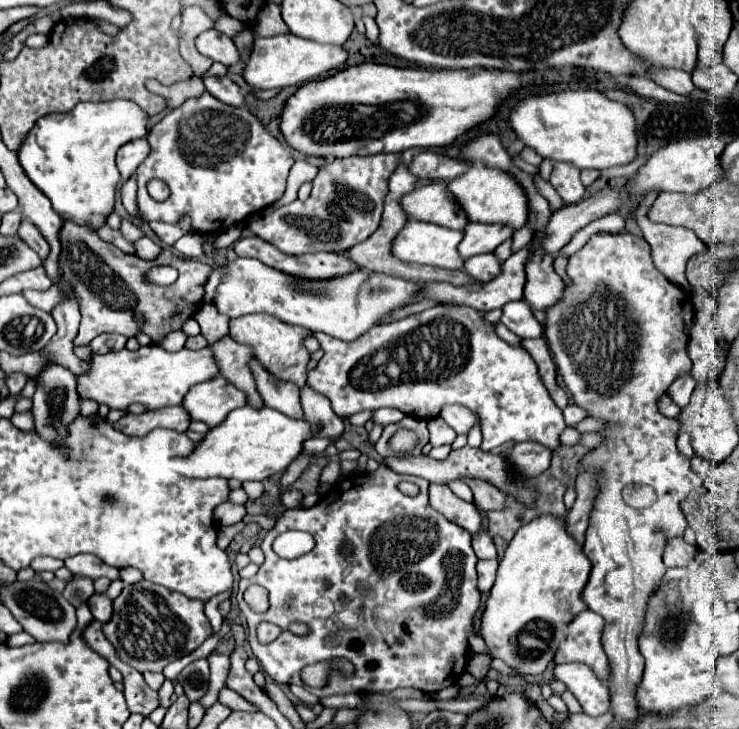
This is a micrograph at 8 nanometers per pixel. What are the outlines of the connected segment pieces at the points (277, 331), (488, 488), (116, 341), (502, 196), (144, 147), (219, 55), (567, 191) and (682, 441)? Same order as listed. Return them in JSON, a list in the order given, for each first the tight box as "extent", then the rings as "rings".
[{"extent":[229,314,313,388],"rings":[[[247,314],[247,316],[239,316],[229,320],[229,330],[231,330],[231,338],[247,344],[253,348],[255,358],[267,368],[271,370],[277,378],[281,380],[289,380],[293,384],[297,384],[299,388],[305,386],[307,382],[307,364],[309,364],[309,350],[303,346],[303,340],[307,336],[313,336],[313,332],[309,328],[303,326],[293,326],[287,324],[271,314]]]},{"extent":[463,478,505,512],"rings":[[[463,478],[463,482],[471,488],[475,504],[483,512],[497,510],[497,508],[505,506],[505,494],[499,488],[495,488],[493,484],[489,484],[485,480],[477,480],[477,478]]]},{"extent":[91,334,127,354],"rings":[[[101,334],[91,342],[91,350],[97,354],[107,354],[107,352],[117,352],[121,348],[125,348],[127,338],[125,336],[117,336],[117,334]]]},{"extent":[449,164,529,228],"rings":[[[473,164],[465,174],[457,176],[449,182],[449,192],[455,196],[455,200],[461,204],[461,208],[467,212],[471,222],[483,222],[483,224],[509,224],[511,228],[521,228],[529,216],[527,208],[527,196],[523,186],[513,180],[513,176],[499,168],[489,168],[485,164]]]},{"extent":[117,138,151,180],"rings":[[[145,138],[127,142],[125,146],[121,146],[117,152],[117,168],[121,172],[121,178],[127,180],[129,176],[133,176],[135,170],[139,168],[139,164],[149,156],[149,152],[151,152],[151,148]]]},{"extent":[195,30,239,66],"rings":[[[217,30],[203,32],[201,36],[197,36],[195,42],[197,42],[197,50],[215,62],[221,62],[225,66],[239,62],[239,50],[235,42]]]},{"extent":[549,162,585,204],"rings":[[[555,162],[549,182],[567,204],[577,204],[583,198],[585,186],[579,180],[579,170],[569,162]]]},{"extent":[677,432,693,458],"rings":[[[681,432],[679,434],[679,438],[677,438],[677,448],[679,448],[679,452],[685,456],[685,458],[693,458],[693,448],[689,448],[689,432]]]}]

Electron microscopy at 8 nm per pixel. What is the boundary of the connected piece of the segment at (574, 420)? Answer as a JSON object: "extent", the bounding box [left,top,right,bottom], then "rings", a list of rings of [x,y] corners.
{"extent":[563,404,589,428],"rings":[[[569,404],[569,406],[563,410],[563,416],[565,416],[565,424],[567,424],[569,428],[575,428],[581,420],[589,418],[589,412],[587,412],[587,410],[581,410],[581,408],[575,406],[575,404]]]}

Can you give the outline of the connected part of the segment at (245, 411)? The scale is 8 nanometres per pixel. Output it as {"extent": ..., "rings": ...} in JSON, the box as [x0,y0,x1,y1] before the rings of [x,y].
{"extent":[175,406,313,480],"rings":[[[243,406],[233,410],[223,424],[209,430],[205,440],[197,444],[193,454],[177,458],[175,468],[189,478],[235,478],[235,480],[265,480],[281,474],[303,450],[303,442],[313,438],[313,426],[305,418],[289,418],[273,408]]]}

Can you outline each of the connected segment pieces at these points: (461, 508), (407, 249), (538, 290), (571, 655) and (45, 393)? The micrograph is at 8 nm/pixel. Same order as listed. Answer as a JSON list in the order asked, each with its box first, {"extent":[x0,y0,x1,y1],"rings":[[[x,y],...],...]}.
[{"extent":[429,484,483,536],"rings":[[[445,484],[429,486],[429,502],[439,514],[443,514],[449,522],[465,528],[471,536],[477,536],[483,530],[483,516],[477,506],[455,496]]]},{"extent":[393,220,463,266],"rings":[[[409,220],[393,242],[393,256],[405,262],[429,264],[429,266],[463,266],[457,246],[463,240],[463,232],[443,228],[431,222]]]},{"extent":[525,256,563,310],"rings":[[[537,256],[527,270],[525,300],[535,310],[547,310],[563,300],[563,280],[553,270],[553,256]]]},{"extent":[555,610,609,684],"rings":[[[591,610],[579,612],[565,628],[565,638],[555,654],[555,664],[587,664],[603,684],[609,684],[609,660],[601,646],[603,626],[605,622],[599,614]]]},{"extent":[33,364,79,442],"rings":[[[49,364],[41,376],[37,378],[37,390],[33,394],[33,416],[35,416],[35,430],[45,436],[45,440],[61,442],[61,432],[65,432],[67,424],[71,424],[73,416],[79,416],[79,394],[77,394],[77,376],[59,366]]]}]

